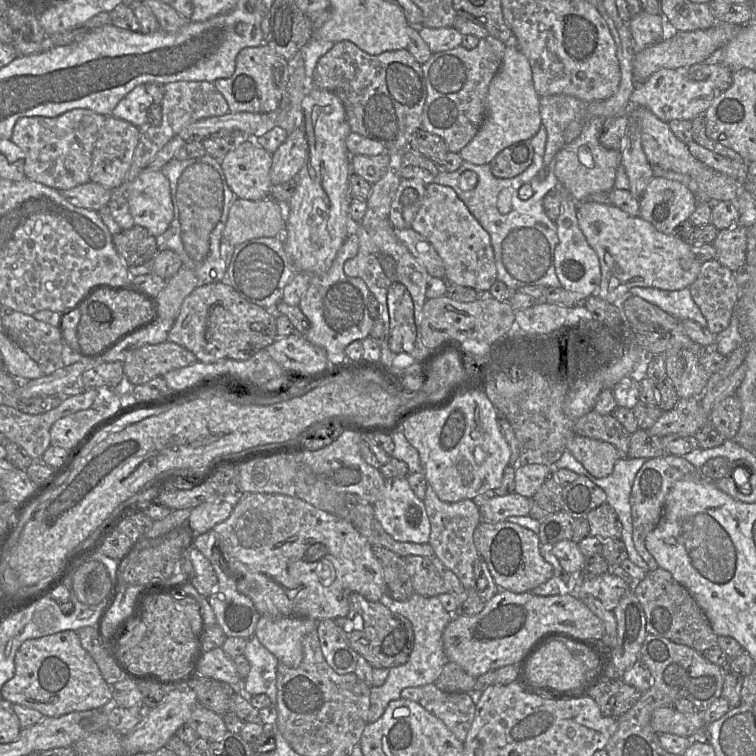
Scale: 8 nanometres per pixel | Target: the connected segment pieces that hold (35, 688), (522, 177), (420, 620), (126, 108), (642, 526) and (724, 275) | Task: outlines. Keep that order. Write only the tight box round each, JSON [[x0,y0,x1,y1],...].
[[1,630,112,717],[433,125,562,292],[368,593,453,723],[111,85,153,129],[630,455,703,570],[689,259,738,335]]

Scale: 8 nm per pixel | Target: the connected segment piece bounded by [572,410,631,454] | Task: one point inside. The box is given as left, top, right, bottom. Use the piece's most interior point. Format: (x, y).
(607, 428)

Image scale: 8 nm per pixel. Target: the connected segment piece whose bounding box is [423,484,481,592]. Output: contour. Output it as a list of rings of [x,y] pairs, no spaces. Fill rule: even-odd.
[[[429,484],[423,502],[430,522],[428,543],[434,551],[434,557],[458,577],[466,592],[473,592],[473,566],[479,557],[473,541],[474,530],[481,522],[478,505],[471,499],[453,503],[442,501]]]

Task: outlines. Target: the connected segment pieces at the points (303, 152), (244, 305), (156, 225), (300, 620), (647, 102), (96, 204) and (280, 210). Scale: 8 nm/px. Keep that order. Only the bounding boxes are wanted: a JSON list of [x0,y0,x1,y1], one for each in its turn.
[[270,128,308,185],[168,281,278,363],[124,170,173,237],[254,615,318,668],[630,68,718,120],[58,182,112,211],[222,197,288,246]]

